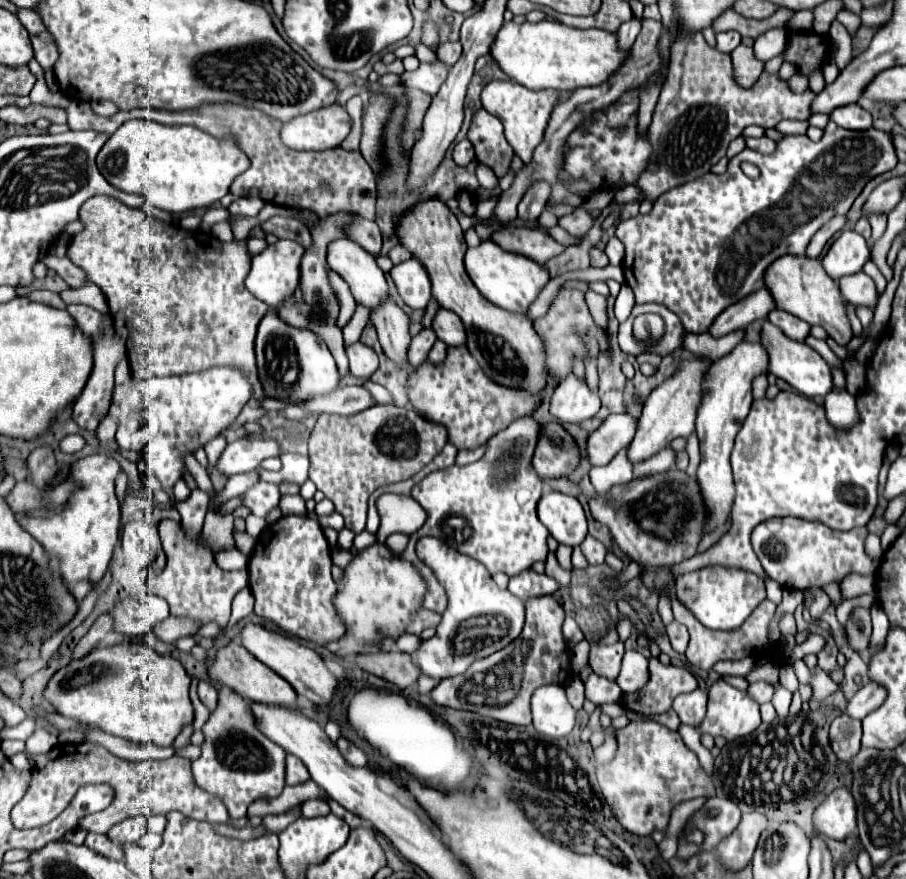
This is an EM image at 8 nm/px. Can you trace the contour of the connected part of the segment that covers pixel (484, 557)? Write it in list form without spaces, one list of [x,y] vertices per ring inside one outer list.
[[[530,416],[518,418],[506,430],[498,432],[496,436],[492,436],[488,440],[488,450],[478,462],[468,464],[468,466],[456,466],[454,464],[450,468],[432,472],[418,486],[414,486],[412,498],[426,510],[428,518],[426,518],[424,526],[410,536],[410,542],[408,542],[406,550],[400,554],[400,558],[414,564],[418,568],[418,574],[426,580],[426,592],[424,592],[422,602],[420,602],[422,608],[438,612],[438,614],[442,614],[444,608],[446,608],[446,594],[440,590],[440,584],[432,576],[430,568],[426,568],[416,558],[414,546],[416,546],[418,538],[422,538],[422,536],[446,534],[446,544],[450,548],[462,548],[464,554],[468,554],[474,560],[482,562],[488,568],[490,574],[504,572],[508,576],[516,576],[516,574],[524,572],[526,568],[530,568],[534,562],[544,562],[546,560],[546,556],[548,556],[546,540],[548,540],[550,532],[536,516],[536,504],[542,496],[542,482],[538,480],[538,476],[534,476],[534,470],[532,470],[532,454],[534,454],[534,448],[536,448],[538,426],[540,424],[534,422]]]

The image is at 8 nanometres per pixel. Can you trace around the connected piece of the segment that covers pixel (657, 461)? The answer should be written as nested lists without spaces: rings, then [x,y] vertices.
[[[668,446],[662,452],[658,452],[656,456],[652,456],[650,460],[634,464],[634,476],[650,476],[650,474],[666,472],[666,470],[674,468],[674,456],[676,456],[676,452]]]

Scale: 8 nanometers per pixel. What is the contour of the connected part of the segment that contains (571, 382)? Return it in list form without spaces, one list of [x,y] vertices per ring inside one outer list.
[[[568,374],[552,394],[550,414],[560,422],[580,424],[600,410],[600,398],[588,388],[586,378],[578,378],[576,374]]]

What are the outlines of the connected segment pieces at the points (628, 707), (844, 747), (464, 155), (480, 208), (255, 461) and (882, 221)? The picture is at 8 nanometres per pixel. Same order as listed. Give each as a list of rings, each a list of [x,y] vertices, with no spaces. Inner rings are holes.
[[[650,658],[650,680],[634,694],[622,696],[618,702],[626,712],[640,716],[664,714],[672,708],[672,702],[682,692],[696,690],[698,682],[692,672],[678,666],[664,666],[658,658]]]
[[[838,716],[830,726],[830,744],[840,760],[850,762],[850,758],[860,750],[860,720],[852,720],[850,716]]]
[[[464,138],[462,142],[458,142],[456,146],[454,146],[454,162],[456,164],[460,164],[460,166],[466,166],[468,162],[472,162],[474,160],[474,146],[470,144],[470,140],[468,138]]]
[[[500,195],[480,200],[477,203],[477,208],[475,212],[476,219],[482,220],[483,217],[486,217],[486,219],[490,217],[496,206],[496,202],[498,202],[499,198]]]
[[[240,438],[226,446],[216,468],[226,476],[252,472],[264,458],[280,456],[280,452],[280,444],[272,438]]]
[[[870,212],[870,214],[866,214],[866,220],[868,220],[870,226],[872,226],[872,242],[874,242],[874,240],[878,240],[878,238],[884,234],[884,230],[886,230],[886,214]]]

